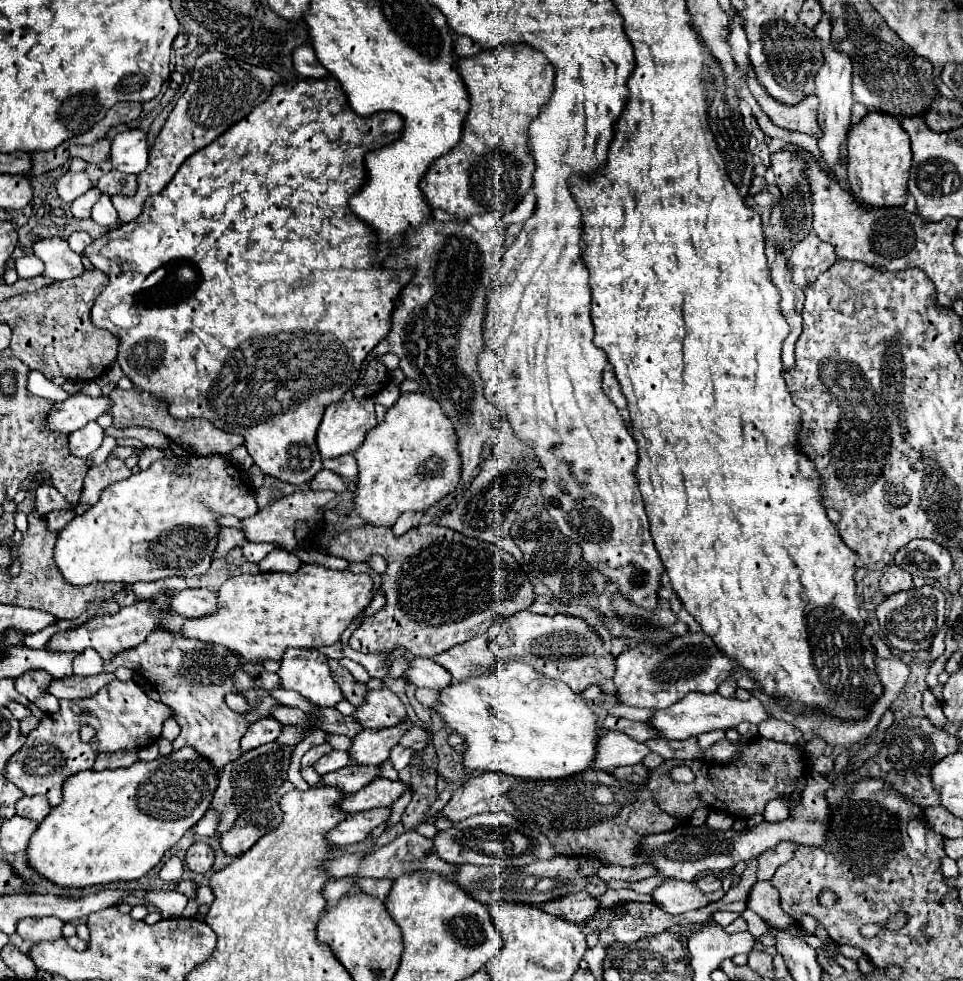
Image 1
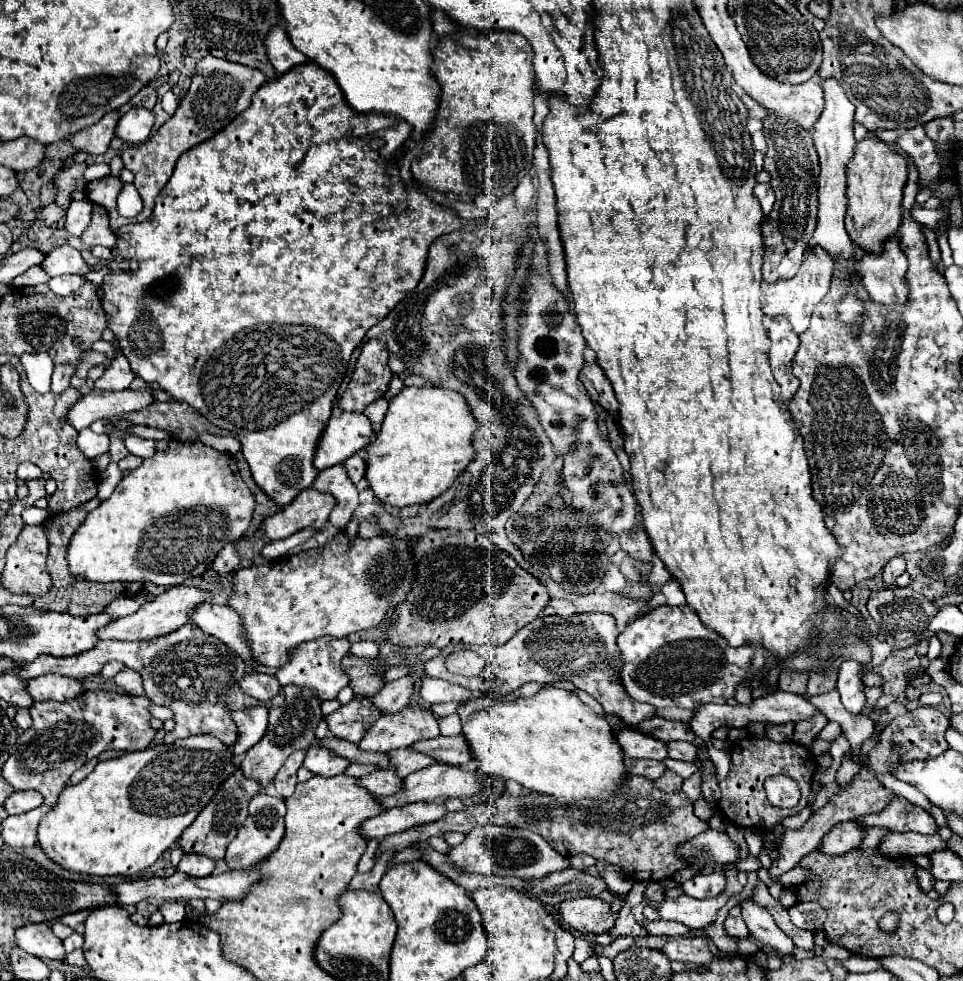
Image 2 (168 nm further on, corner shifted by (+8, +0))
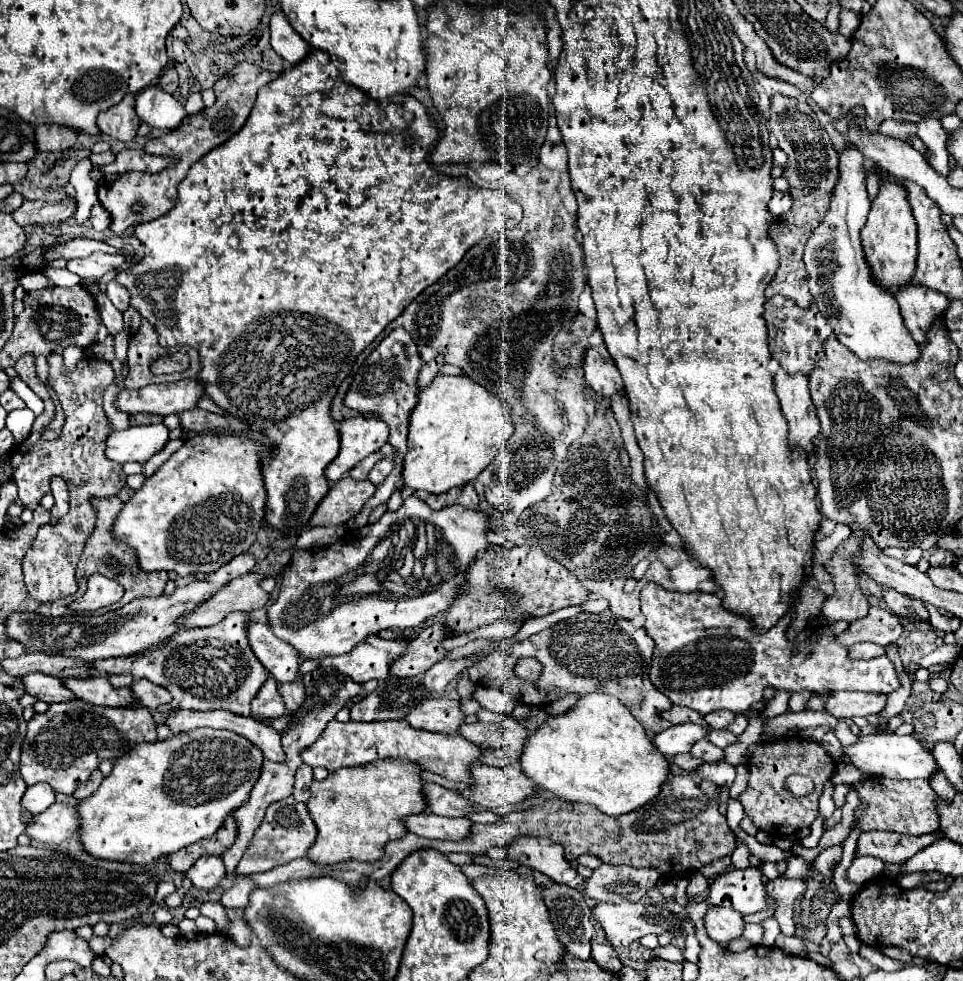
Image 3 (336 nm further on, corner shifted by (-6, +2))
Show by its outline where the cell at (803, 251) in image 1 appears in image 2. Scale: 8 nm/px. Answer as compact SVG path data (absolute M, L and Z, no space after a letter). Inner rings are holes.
M805 250L801 268L799 268L799 272L793 278L777 280L777 282L765 286L762 301L765 316L773 318L777 314L783 314L783 316L789 318L795 334L805 332L809 328L809 316L811 316L813 306L817 302L821 302L821 298L829 290L831 274L833 274L833 260L829 260L829 256L825 256L825 252L813 252L813 256L809 256L809 250Z

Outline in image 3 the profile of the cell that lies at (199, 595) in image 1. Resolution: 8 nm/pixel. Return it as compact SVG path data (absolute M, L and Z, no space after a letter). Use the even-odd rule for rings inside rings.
M249 622L249 644L267 672L279 682L297 682L299 680L299 654L295 648L283 640L279 640L269 626Z

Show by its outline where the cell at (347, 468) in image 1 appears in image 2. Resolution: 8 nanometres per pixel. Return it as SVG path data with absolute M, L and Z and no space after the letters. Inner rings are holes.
M361 454L349 456L349 460L345 460L343 466L345 466L345 470L347 470L351 482L355 482L355 484L365 476L365 460L361 458Z

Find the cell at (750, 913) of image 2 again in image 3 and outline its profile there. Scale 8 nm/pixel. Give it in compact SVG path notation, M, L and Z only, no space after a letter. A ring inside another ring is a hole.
M749 866L743 870L733 870L717 878L709 890L711 894L707 902L711 906L729 906L743 916L767 908L767 892L763 886L761 868Z

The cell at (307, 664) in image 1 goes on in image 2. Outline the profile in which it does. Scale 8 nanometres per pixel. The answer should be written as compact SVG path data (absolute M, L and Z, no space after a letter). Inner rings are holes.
M321 638L313 642L305 642L293 652L289 652L289 664L281 666L275 674L281 686L299 686L299 688L311 688L313 694L319 700L333 700L341 688L349 684L349 678L341 670L341 658L349 654L349 640L347 638Z

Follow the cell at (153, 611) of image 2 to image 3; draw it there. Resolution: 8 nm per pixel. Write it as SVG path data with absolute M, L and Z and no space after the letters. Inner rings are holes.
M253 572L241 578L235 578L233 582L223 586L223 590L219 590L217 594L209 596L203 604L199 604L195 612L183 618L183 624L195 626L195 628L213 626L231 612L237 612L237 610L251 612L251 610L263 608L269 602L271 594L259 586L261 580L265 580L265 574L253 574Z

